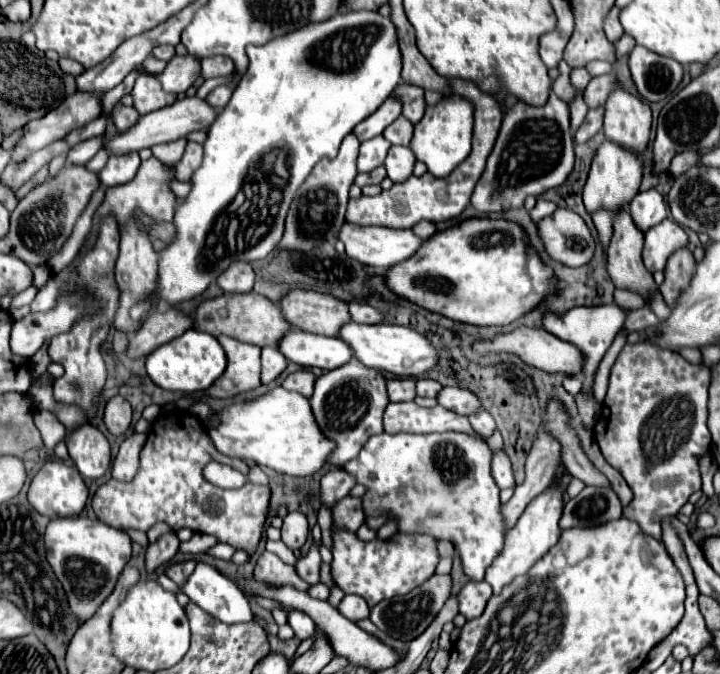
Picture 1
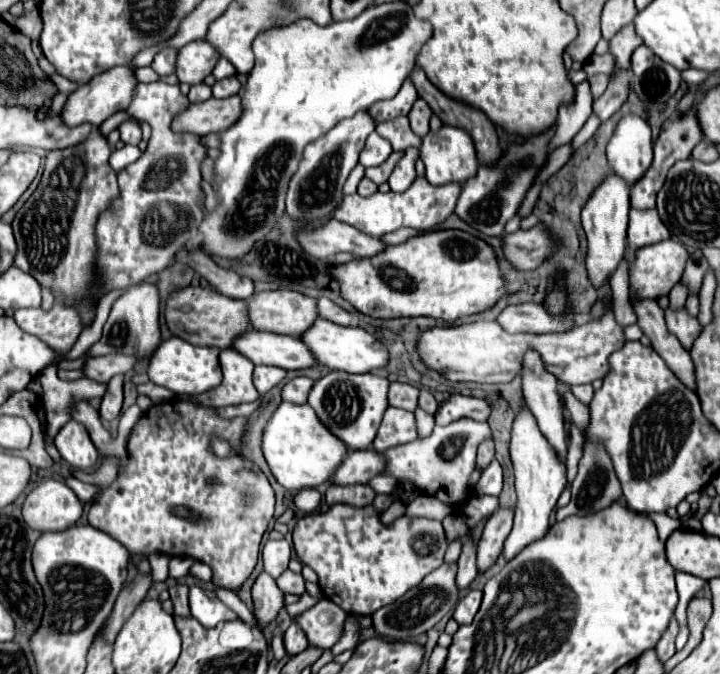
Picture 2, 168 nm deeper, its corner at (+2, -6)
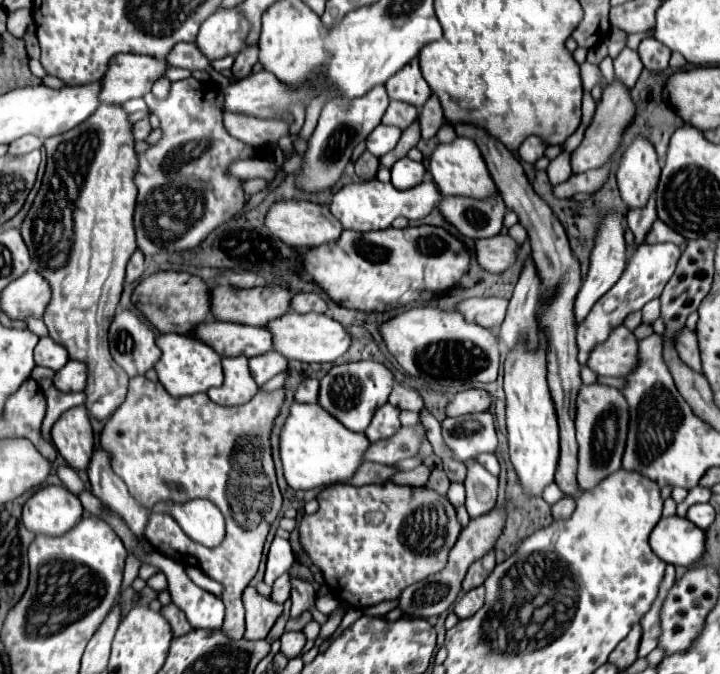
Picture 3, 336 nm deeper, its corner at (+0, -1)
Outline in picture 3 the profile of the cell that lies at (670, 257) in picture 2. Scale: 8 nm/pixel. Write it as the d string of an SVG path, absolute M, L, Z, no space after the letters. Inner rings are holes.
M641 244L633 256L627 262L627 268L623 272L623 276L619 278L619 282L603 296L597 300L597 304L593 306L593 310L589 312L589 316L585 318L585 322L581 326L577 326L577 348L579 348L579 364L585 366L587 358L591 354L591 350L599 344L605 342L613 330L613 326L621 326L623 320L631 314L641 310L649 300L659 298L665 284L669 282L669 278L675 272L677 260L681 256L679 246L675 244Z

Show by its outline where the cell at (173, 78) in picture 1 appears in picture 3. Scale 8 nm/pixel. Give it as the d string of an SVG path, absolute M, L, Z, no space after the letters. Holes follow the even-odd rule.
M239 8L217 10L201 24L195 44L209 60L233 56L245 48L249 30L251 22L239 14Z

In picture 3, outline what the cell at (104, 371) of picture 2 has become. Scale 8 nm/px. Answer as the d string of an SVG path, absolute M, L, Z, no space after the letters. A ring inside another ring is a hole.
M69 360L61 370L55 372L55 378L53 378L53 386L65 394L81 392L85 388L85 382L87 382L87 368L85 364L75 360Z

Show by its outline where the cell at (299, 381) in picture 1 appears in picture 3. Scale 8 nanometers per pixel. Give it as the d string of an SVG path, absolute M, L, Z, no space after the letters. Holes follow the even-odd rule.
M307 378L305 382L301 382L301 386L297 388L295 400L297 402L305 402L305 404L315 404L319 398L319 380Z

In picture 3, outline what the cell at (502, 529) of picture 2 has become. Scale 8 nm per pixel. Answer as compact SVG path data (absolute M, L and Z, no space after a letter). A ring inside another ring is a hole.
M489 552L481 560L473 562L465 580L463 580L463 592L469 592L469 590L481 586L485 582L485 578L493 572L493 568L495 568L495 554L493 552Z

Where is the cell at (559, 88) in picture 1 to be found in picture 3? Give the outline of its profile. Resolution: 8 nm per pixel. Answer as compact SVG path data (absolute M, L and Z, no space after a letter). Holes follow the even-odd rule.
M529 136L529 138L521 144L521 148L519 148L519 158L521 158L523 162L533 164L533 162L537 162L537 160L543 156L545 148L547 148L547 146L545 146L543 142L539 142L537 136Z

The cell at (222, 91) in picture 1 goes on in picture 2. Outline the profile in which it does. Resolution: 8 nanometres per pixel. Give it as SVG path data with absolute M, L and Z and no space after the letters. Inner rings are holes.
M227 77L227 79L221 79L213 85L213 97L215 99L227 99L227 97L233 97L241 91L241 83L237 81L237 77Z

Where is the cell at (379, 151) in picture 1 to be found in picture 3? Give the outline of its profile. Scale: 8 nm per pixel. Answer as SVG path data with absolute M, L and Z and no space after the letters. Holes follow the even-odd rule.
M379 124L367 138L367 150L371 154L375 154L377 158L381 158L383 154L387 154L395 148L399 138L401 138L401 130L397 126Z

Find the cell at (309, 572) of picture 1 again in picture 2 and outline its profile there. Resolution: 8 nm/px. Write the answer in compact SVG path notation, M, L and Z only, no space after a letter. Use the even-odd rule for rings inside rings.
M287 569L279 579L277 585L285 591L285 593L295 593L295 595L303 595L305 593L305 579L301 573L293 573L291 569Z

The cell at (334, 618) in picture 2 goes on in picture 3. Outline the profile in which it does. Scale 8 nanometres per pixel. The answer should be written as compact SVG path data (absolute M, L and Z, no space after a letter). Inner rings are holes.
M291 576L291 600L293 600L293 608L291 608L291 616L299 616L301 612L305 612L309 606L315 606L315 596L313 596L313 586L297 576Z

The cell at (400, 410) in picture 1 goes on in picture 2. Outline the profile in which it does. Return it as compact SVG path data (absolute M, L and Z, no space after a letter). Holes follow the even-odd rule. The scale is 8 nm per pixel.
M389 407L383 415L381 427L379 427L377 437L373 441L373 447L375 447L375 451L385 451L385 449L395 447L395 445L411 443L417 437L419 435L417 435L415 415L411 411L405 411L405 409Z

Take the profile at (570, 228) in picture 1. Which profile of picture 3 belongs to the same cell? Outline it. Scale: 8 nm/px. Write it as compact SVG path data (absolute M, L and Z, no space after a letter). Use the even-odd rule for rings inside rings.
M499 234L475 242L477 264L491 274L499 274L507 270L515 262L515 256L517 256L517 244L507 234Z

